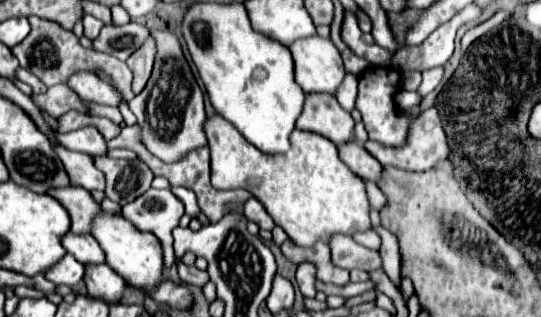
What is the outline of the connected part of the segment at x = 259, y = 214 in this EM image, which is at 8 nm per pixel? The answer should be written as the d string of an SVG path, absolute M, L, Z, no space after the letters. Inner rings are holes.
M250 197L248 201L246 201L246 205L244 205L244 215L250 219L250 221L254 221L260 229L274 229L274 221L272 221L272 217L266 213L266 209L264 209L264 205L258 201L258 199L254 199L254 197Z

